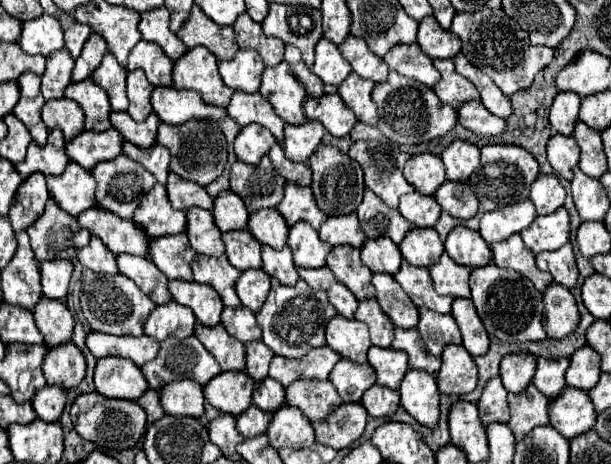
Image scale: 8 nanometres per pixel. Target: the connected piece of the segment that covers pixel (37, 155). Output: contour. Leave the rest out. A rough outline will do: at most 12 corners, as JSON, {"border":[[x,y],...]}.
{"border":[[50,130],[46,146],[30,142],[16,166],[22,178],[34,172],[62,174],[68,164],[64,136]]}

